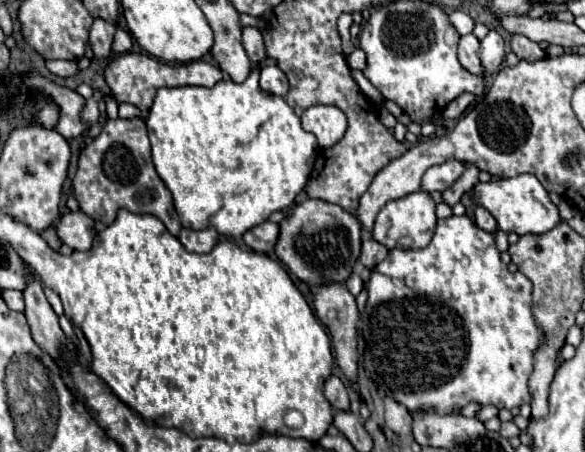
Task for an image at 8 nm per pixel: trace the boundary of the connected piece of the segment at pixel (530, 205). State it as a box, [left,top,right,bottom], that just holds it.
[471,175,561,235]

